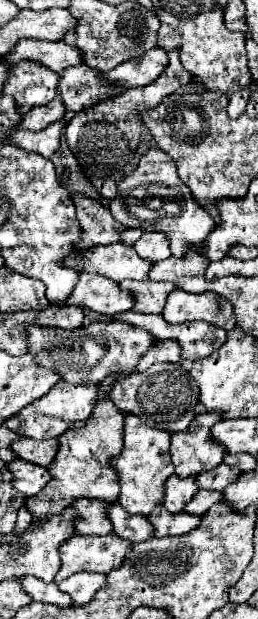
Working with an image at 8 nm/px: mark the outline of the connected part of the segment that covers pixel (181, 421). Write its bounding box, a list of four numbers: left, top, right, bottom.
[109,363,199,433]

